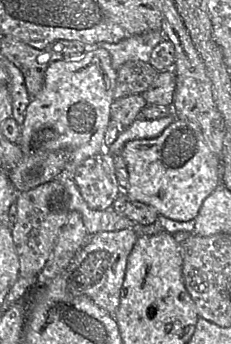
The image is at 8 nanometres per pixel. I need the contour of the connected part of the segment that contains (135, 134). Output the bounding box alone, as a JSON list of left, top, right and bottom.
[109,114,175,156]

